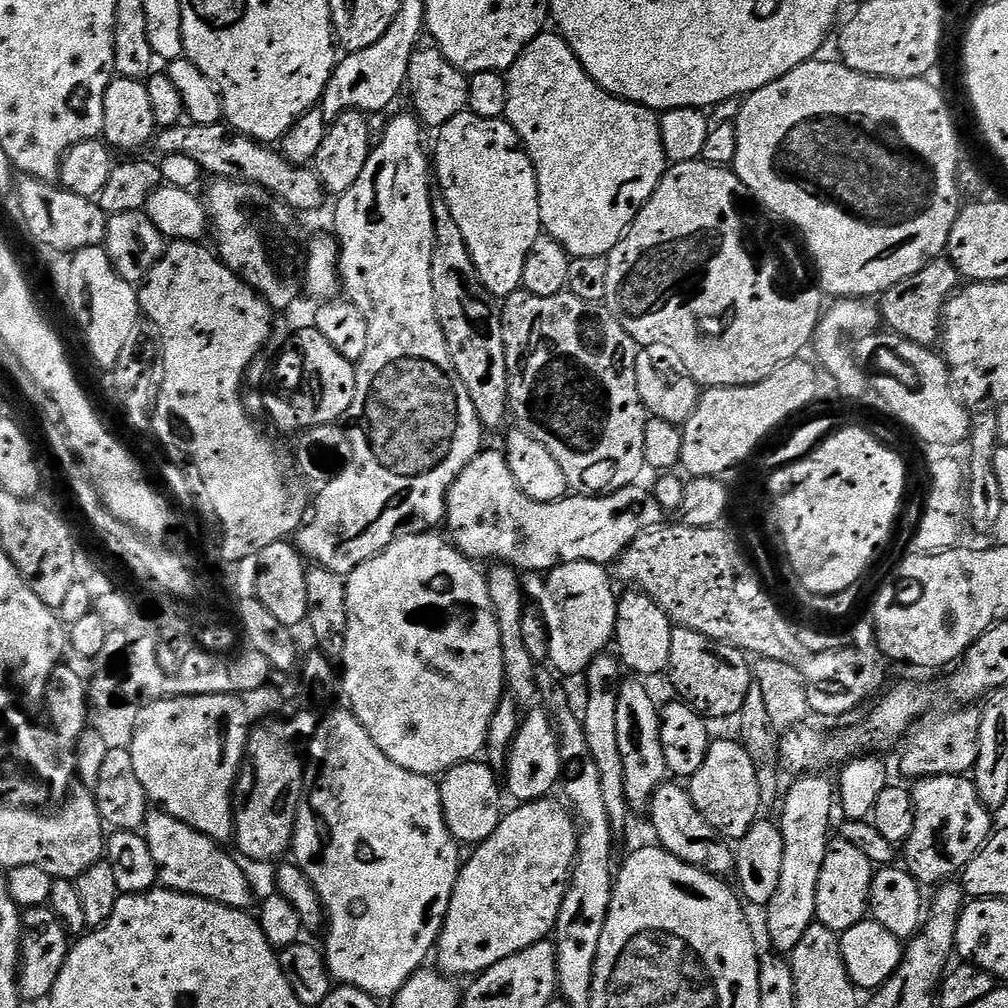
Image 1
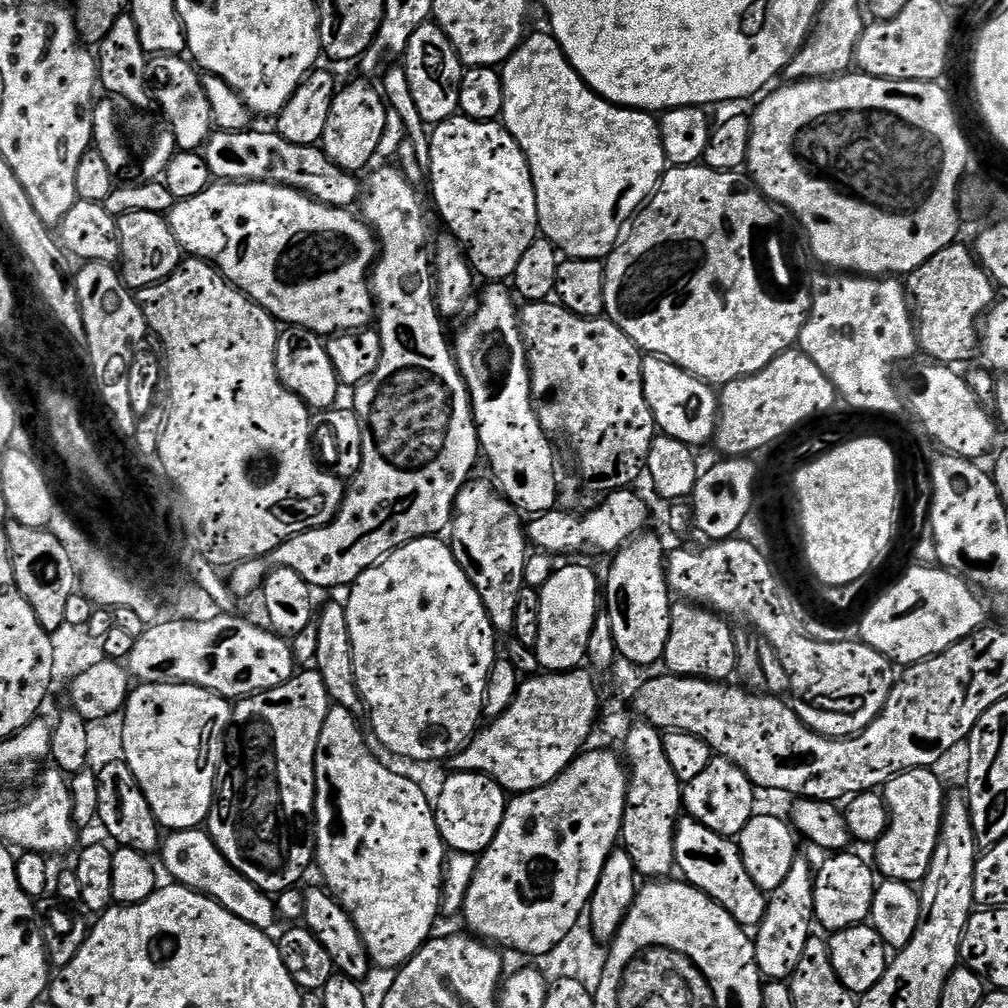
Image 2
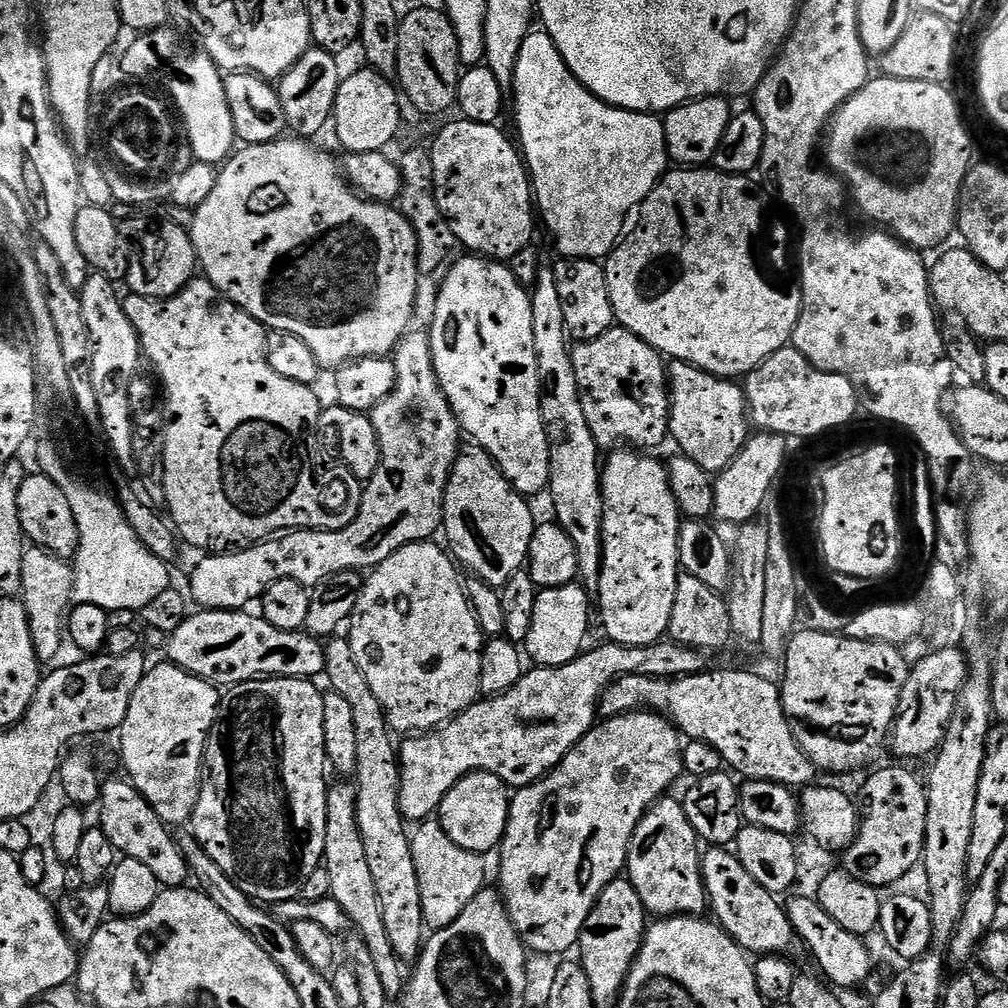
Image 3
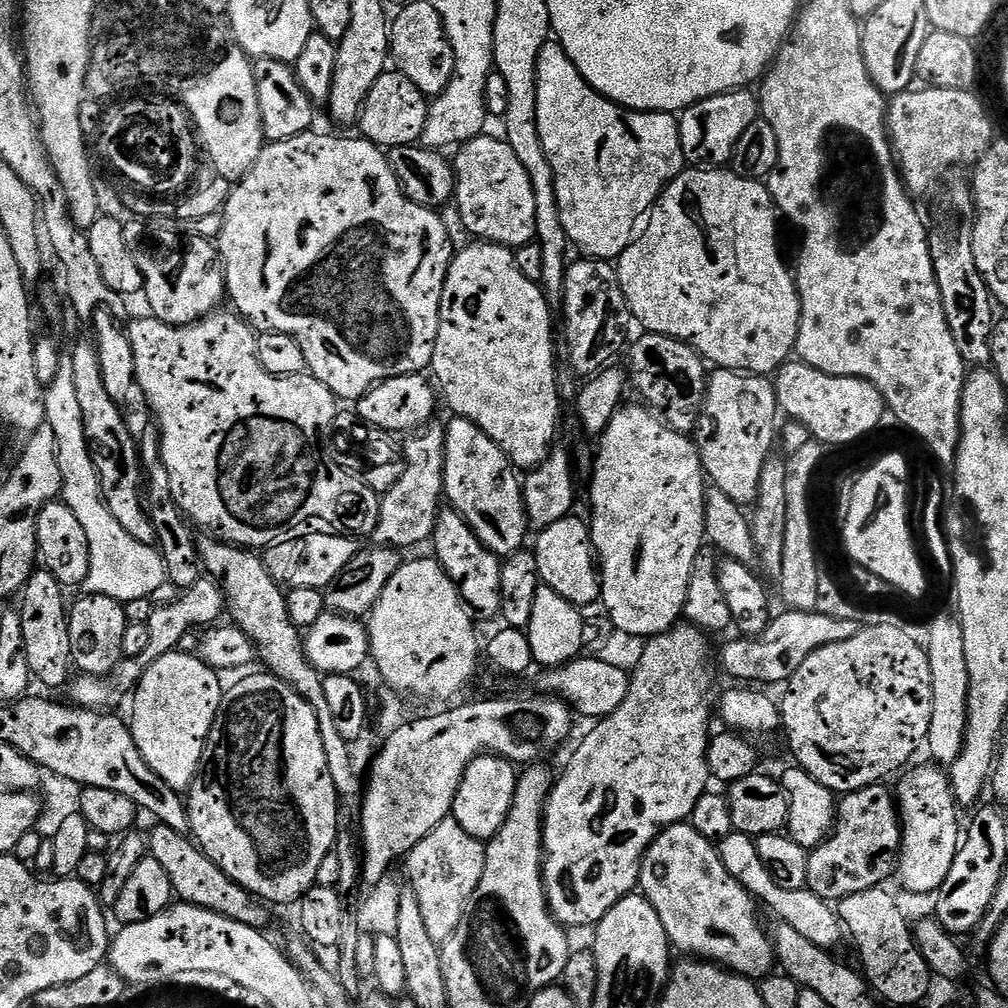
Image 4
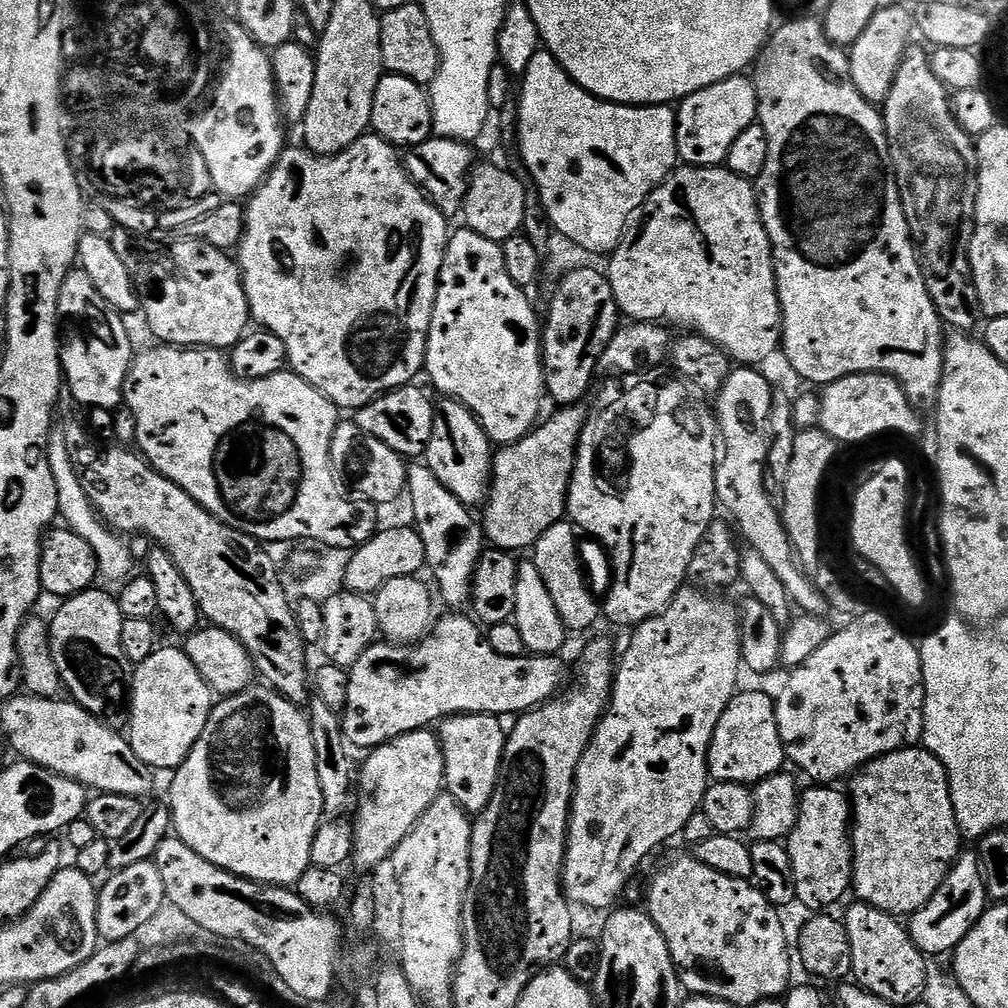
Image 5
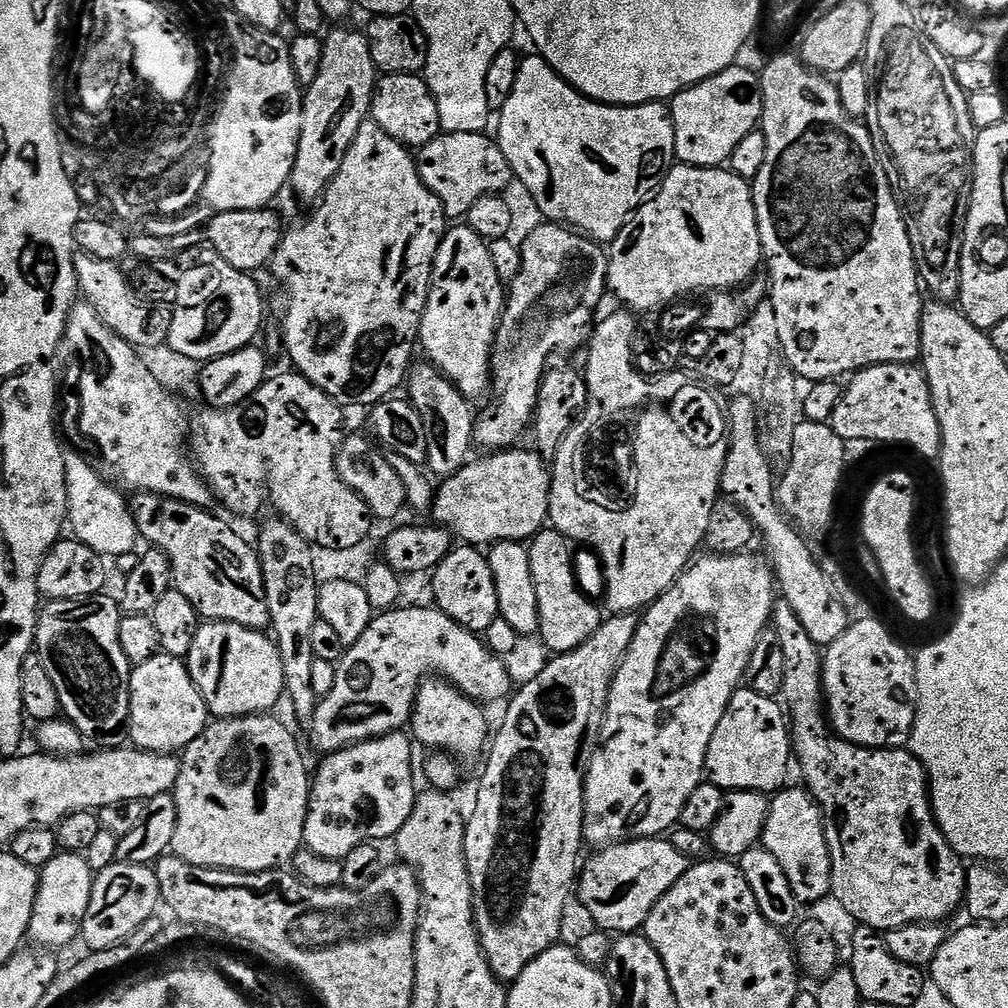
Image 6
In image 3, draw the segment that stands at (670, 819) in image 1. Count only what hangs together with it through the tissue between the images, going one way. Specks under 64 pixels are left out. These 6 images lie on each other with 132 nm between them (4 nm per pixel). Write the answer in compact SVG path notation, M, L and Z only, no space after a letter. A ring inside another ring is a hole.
M712 846L707 849L700 857L700 870L704 879L704 889L708 895L708 904L710 905L711 915L714 917L715 923L719 924L745 953L753 954L757 957L765 957L773 954L788 954L792 948L792 943L797 943L797 935L791 926L782 904L776 900L777 897L773 893L767 892L762 886L758 886L758 882L754 882L754 878L750 878L750 870L746 870L746 866L742 866L739 855L735 851L729 850L724 846Z

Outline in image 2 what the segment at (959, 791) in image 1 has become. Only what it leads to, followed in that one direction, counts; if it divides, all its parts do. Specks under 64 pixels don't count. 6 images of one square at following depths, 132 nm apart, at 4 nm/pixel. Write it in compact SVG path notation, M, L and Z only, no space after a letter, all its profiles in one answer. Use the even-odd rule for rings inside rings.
M915 768L890 778L890 782L882 789L884 805L888 808L888 825L882 838L874 845L874 868L884 880L901 880L904 884L916 886L926 878L926 870L930 870L930 858L934 858L934 850L938 846L942 830L946 799L946 787L944 788L943 782L935 776L936 774L931 768Z

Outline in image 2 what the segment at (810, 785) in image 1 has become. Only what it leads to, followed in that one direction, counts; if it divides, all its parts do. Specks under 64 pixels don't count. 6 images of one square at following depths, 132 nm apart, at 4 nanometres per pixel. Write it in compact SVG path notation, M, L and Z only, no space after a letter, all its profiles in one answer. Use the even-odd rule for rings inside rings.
M797 855L794 864L786 874L785 881L776 891L769 895L767 912L763 922L756 930L753 944L755 946L755 962L761 975L768 980L791 979L802 958L803 947L809 941L814 930L815 916L813 914L813 882L814 871L809 866L806 857Z

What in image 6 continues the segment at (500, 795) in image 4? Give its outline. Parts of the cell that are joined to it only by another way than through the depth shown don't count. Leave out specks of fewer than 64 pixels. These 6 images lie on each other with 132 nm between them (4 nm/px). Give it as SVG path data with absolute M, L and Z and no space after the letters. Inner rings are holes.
M429 678L421 684L420 693L416 696L416 707L410 721L411 739L417 745L443 750L461 761L478 755L480 751L481 755L489 743L490 728L488 732L488 720L480 708L483 707L477 701L452 687L447 680Z

